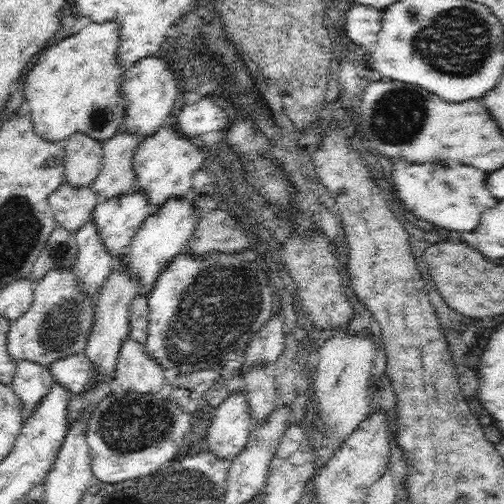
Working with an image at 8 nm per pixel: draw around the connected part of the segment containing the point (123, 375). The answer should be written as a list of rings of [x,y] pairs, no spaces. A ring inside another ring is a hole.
[[[129,336],[120,346],[114,381],[119,390],[156,394],[164,384],[164,368],[146,350],[144,344]]]

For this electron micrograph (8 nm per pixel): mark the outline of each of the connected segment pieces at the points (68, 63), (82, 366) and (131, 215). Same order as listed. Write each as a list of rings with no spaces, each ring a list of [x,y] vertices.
[[[89,20],[76,34],[44,48],[22,86],[38,136],[63,143],[72,134],[83,132],[103,142],[120,130],[125,104],[120,94],[124,68],[117,61],[119,30],[115,20]]]
[[[85,352],[54,361],[48,366],[55,382],[65,386],[72,396],[86,392],[97,379],[97,372]]]
[[[140,190],[99,200],[93,211],[93,221],[102,243],[114,258],[128,249],[144,219],[152,215],[148,204],[148,196]]]

